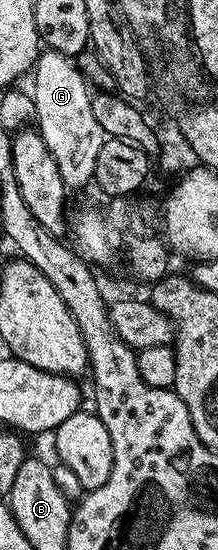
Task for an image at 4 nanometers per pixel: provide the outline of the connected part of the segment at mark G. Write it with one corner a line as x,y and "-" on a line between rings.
47,50
35,61
34,76
33,120
45,146
49,146
49,154
53,154
53,162
57,162
57,170
61,170
61,178
71,190
90,185
95,178
97,154
101,154
105,133
93,114
92,93
87,92
89,84
80,65
70,56

